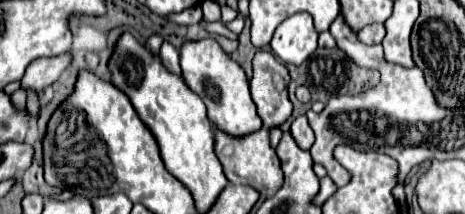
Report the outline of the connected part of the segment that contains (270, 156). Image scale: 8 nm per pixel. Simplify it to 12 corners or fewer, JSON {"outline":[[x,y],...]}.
{"outline":[[270,132],[230,136],[214,152],[232,184],[270,198],[282,182]]}

